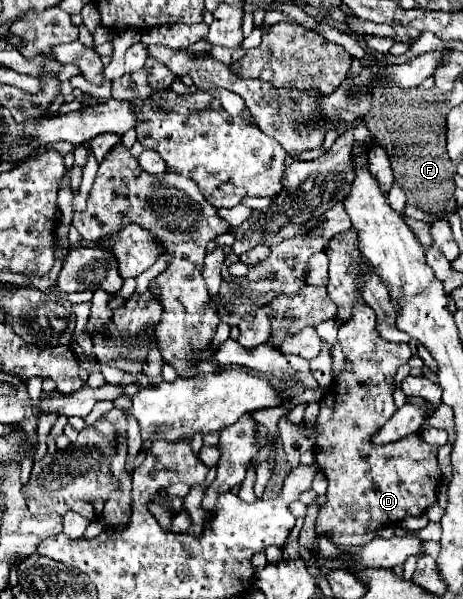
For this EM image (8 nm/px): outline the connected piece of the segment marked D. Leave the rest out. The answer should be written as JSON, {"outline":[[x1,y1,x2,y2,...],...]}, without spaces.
{"outline":[[358,302,352,308,350,320,346,320,338,330,338,342,346,354,346,358,352,360,350,372,346,372,348,380,344,380,344,372,336,376,336,382,332,388,326,390,328,400,320,402,320,412,316,416,316,464,324,472,328,480,328,492,326,502,318,510,316,518,316,534,318,536,330,536,330,542,338,546,346,544,366,544,366,540,372,540,376,536,376,528,380,526,392,526,398,524,406,514,416,516,424,514,430,506,436,504,436,490,442,484,440,468,436,462,438,446,432,446,424,442,421,436,410,434,398,442,376,446,372,442,372,435,378,432,388,418,396,412,392,392,394,392,394,374,396,370,408,362,412,356,408,342,390,342,382,340,382,336,376,330,376,312,372,306]]}

